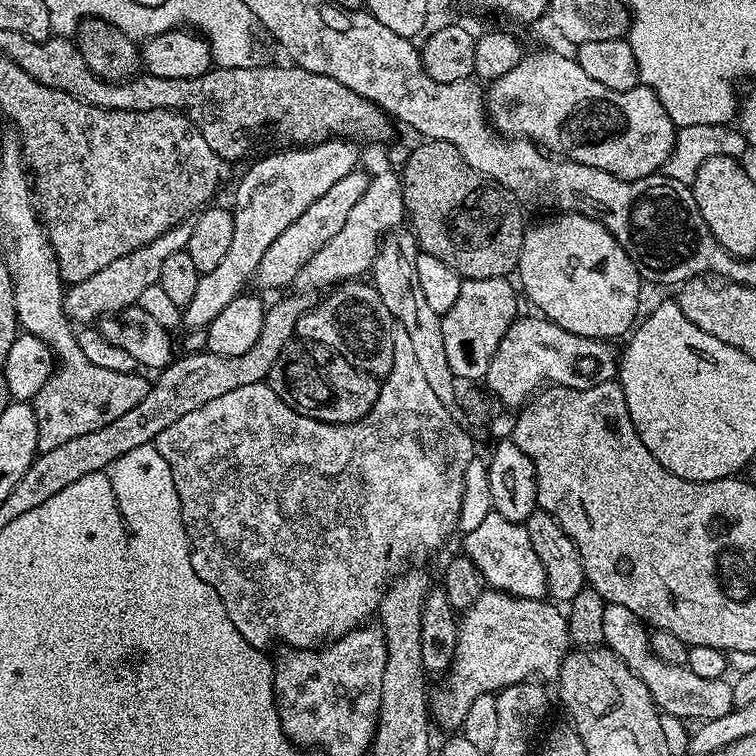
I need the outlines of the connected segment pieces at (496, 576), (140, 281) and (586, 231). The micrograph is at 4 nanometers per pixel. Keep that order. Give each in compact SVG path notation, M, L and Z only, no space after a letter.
M493 510L486 518L482 518L475 530L466 533L463 539L463 555L480 571L480 577L489 589L531 600L542 600L548 596L546 570L538 554L534 554L534 546L530 546L530 534L523 523L508 521Z
M191 219L176 224L154 240L154 242L139 248L138 250L110 262L106 270L98 270L98 274L90 274L82 282L71 285L64 293L64 315L73 325L88 326L99 316L108 316L111 312L120 312L123 308L139 305L142 298L142 290L146 286L154 286L160 282L162 274L162 262L170 258L170 254L178 254L185 251L190 242L190 234L194 234L194 223Z
M556 214L553 215L551 218L553 220L548 220L545 222L545 224L536 224L533 226L533 228L531 225L531 227L529 227L527 231L525 231L524 241L522 242L522 254L520 255L520 266L518 269L518 277L520 276L520 284L521 284L521 285L519 284L519 287L522 289L522 292L523 292L522 287L524 287L524 292L526 295L528 295L529 302L532 303L533 306L537 308L537 309L536 308L533 309L535 309L535 311L539 313L539 315L543 317L543 319L553 320L555 324L557 324L558 326L562 326L562 330L570 330L570 334L578 334L579 336L585 336L586 338L594 338L595 340L607 341L609 338L612 338L608 336L620 336L623 334L623 332L625 332L625 334L631 333L633 331L634 325L637 323L638 317L641 315L640 287L642 287L642 281L640 278L640 272L634 266L634 262L632 261L632 259L630 259L630 257L626 254L626 250L622 250L622 246L620 245L620 243L617 242L617 240L615 240L612 237L612 235L610 235L609 232L606 231L606 229L597 222L597 220L591 220L591 218L588 216L578 216L575 214Z

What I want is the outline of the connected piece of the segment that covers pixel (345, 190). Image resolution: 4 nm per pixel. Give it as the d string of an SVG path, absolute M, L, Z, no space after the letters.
M363 170L351 172L346 174L346 178L334 182L334 186L330 186L330 190L326 190L326 194L318 198L318 202L310 202L310 206L302 210L302 214L298 214L298 218L294 218L294 222L290 222L290 226L286 226L286 230L278 234L278 238L274 238L270 250L262 254L262 262L258 262L256 267L254 284L260 288L284 288L287 284L295 285L296 275L306 266L306 262L310 262L314 254L318 254L318 250L322 250L322 246L326 246L326 242L330 242L330 238L334 238L334 234L342 230L350 210L354 210L358 198L366 194L369 179L369 173L366 174Z

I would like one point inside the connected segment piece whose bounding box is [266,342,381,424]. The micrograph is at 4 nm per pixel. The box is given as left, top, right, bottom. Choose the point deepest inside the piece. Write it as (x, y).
(295, 364)

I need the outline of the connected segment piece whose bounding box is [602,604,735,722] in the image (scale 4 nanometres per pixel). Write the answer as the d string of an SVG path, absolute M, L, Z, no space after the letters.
M608 604L603 612L602 632L605 647L618 654L630 666L630 670L642 678L657 707L667 717L670 715L703 722L714 718L724 718L734 709L733 683L731 681L727 681L723 677L702 678L686 666L682 668L670 666L669 663L662 662L661 659L649 652L649 633L643 621L640 621L632 610L627 610L626 607L617 604Z

